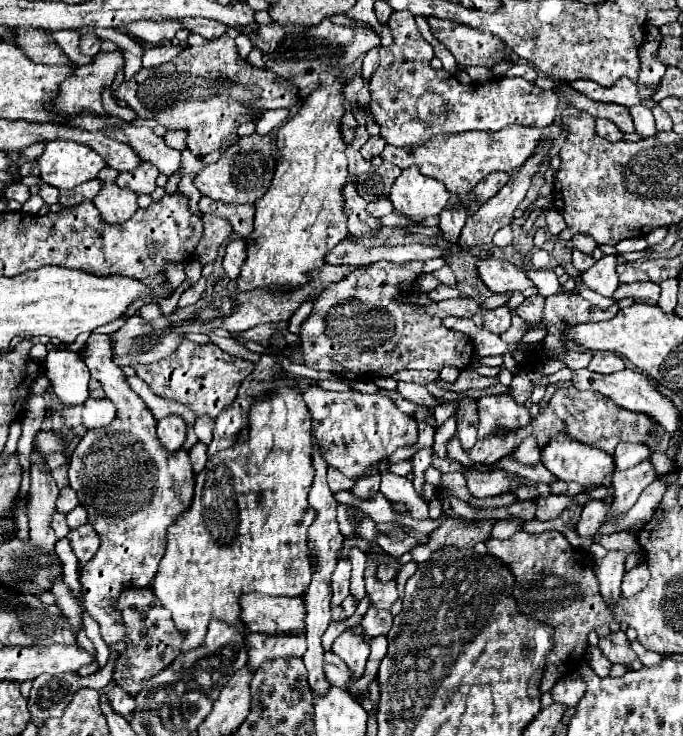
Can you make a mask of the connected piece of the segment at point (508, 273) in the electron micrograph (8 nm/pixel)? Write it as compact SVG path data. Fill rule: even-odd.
M486 258L476 262L476 272L484 286L494 292L514 292L514 290L528 290L532 288L532 280L512 262L502 258Z

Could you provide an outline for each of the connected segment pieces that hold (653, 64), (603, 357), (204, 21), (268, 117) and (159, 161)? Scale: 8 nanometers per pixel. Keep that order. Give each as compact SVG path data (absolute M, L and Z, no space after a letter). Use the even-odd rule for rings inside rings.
M644 42L638 52L638 58L640 58L638 86L640 88L656 90L666 72L666 68L662 68L662 64L656 60L656 52L658 52L658 42Z
M596 352L588 364L588 370L594 370L598 374L614 374L624 370L624 360L618 354L606 354L606 352Z
M198 18L198 20L180 20L186 30L192 30L192 32L198 32L202 34L206 40L216 40L220 38L222 34L226 34L228 26L218 22L218 20L208 20L208 18Z
M285 108L275 110L263 110L260 120L256 123L256 132L261 136L269 134L273 127L284 124L289 117L289 110Z
M92 112L72 118L70 124L84 128L88 132L102 132L102 134L114 136L116 140L130 144L130 148L134 148L134 152L142 160L152 162L166 176L172 176L182 168L180 152L174 148L168 148L164 138L156 136L153 130L148 127L137 127L129 122L122 122L116 116L100 118Z

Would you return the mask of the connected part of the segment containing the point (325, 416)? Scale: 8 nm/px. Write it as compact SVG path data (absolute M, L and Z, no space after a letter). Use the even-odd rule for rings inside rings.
M312 386L304 392L306 406L312 414L314 436L328 466L338 468L350 480L358 480L368 468L390 458L396 448L412 448L418 442L418 424L412 416L400 412L396 404L382 394L362 392L328 392Z

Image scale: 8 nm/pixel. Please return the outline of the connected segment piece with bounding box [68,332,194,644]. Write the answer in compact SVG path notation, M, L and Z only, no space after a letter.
M90 334L82 360L116 406L116 418L104 430L88 430L70 456L70 486L88 510L88 522L100 536L96 556L82 568L86 612L100 624L106 644L124 638L124 624L114 602L126 586L148 586L164 556L166 530L194 496L194 472L186 450L168 452L156 436L156 418L142 398L130 390L124 372L112 362L108 334Z

